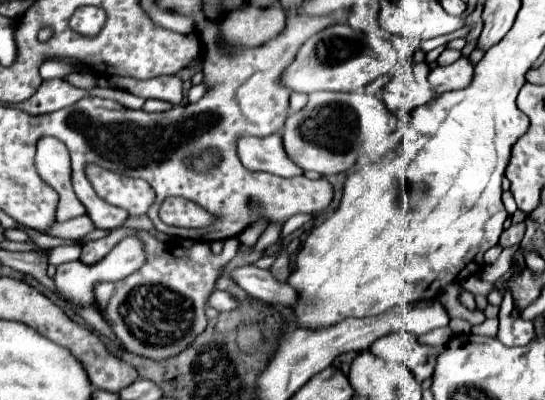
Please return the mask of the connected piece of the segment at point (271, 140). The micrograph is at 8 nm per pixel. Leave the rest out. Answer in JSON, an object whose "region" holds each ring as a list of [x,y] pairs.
{"region":[[[280,133],[268,137],[242,137],[238,141],[238,155],[242,165],[250,171],[268,171],[280,177],[296,177],[304,173],[296,163],[290,163]]]}

